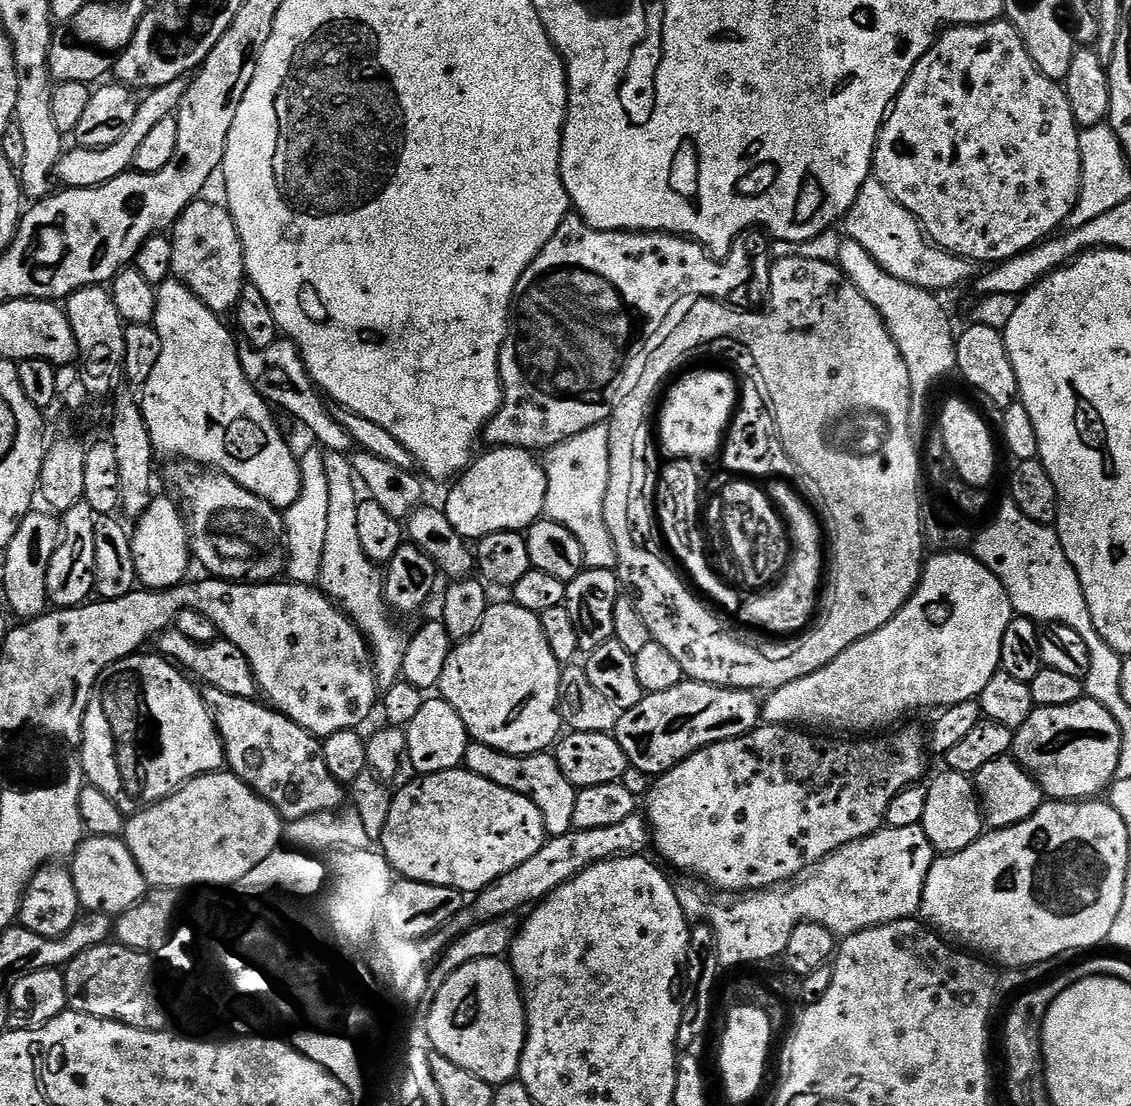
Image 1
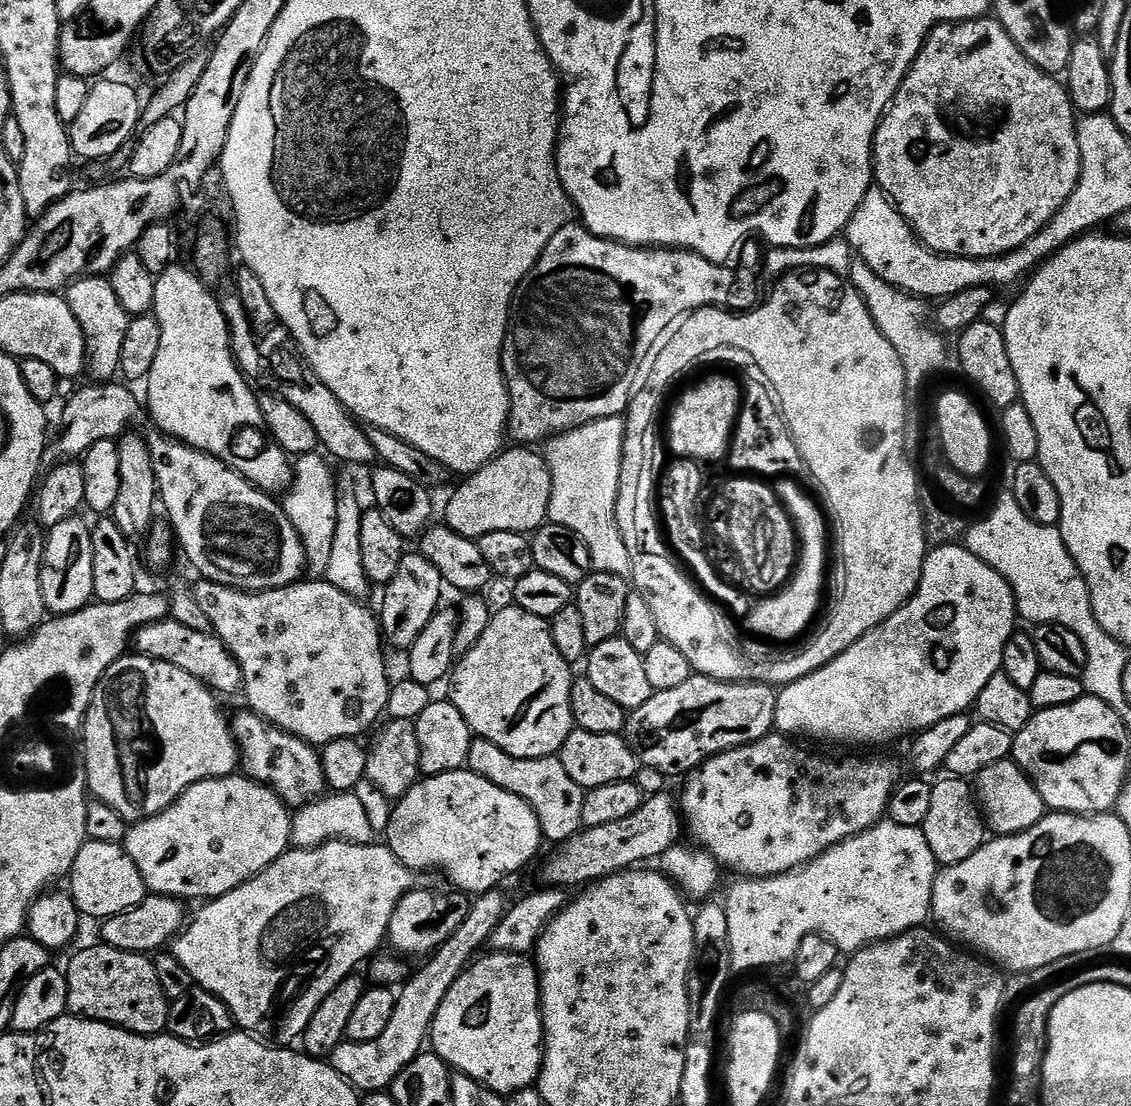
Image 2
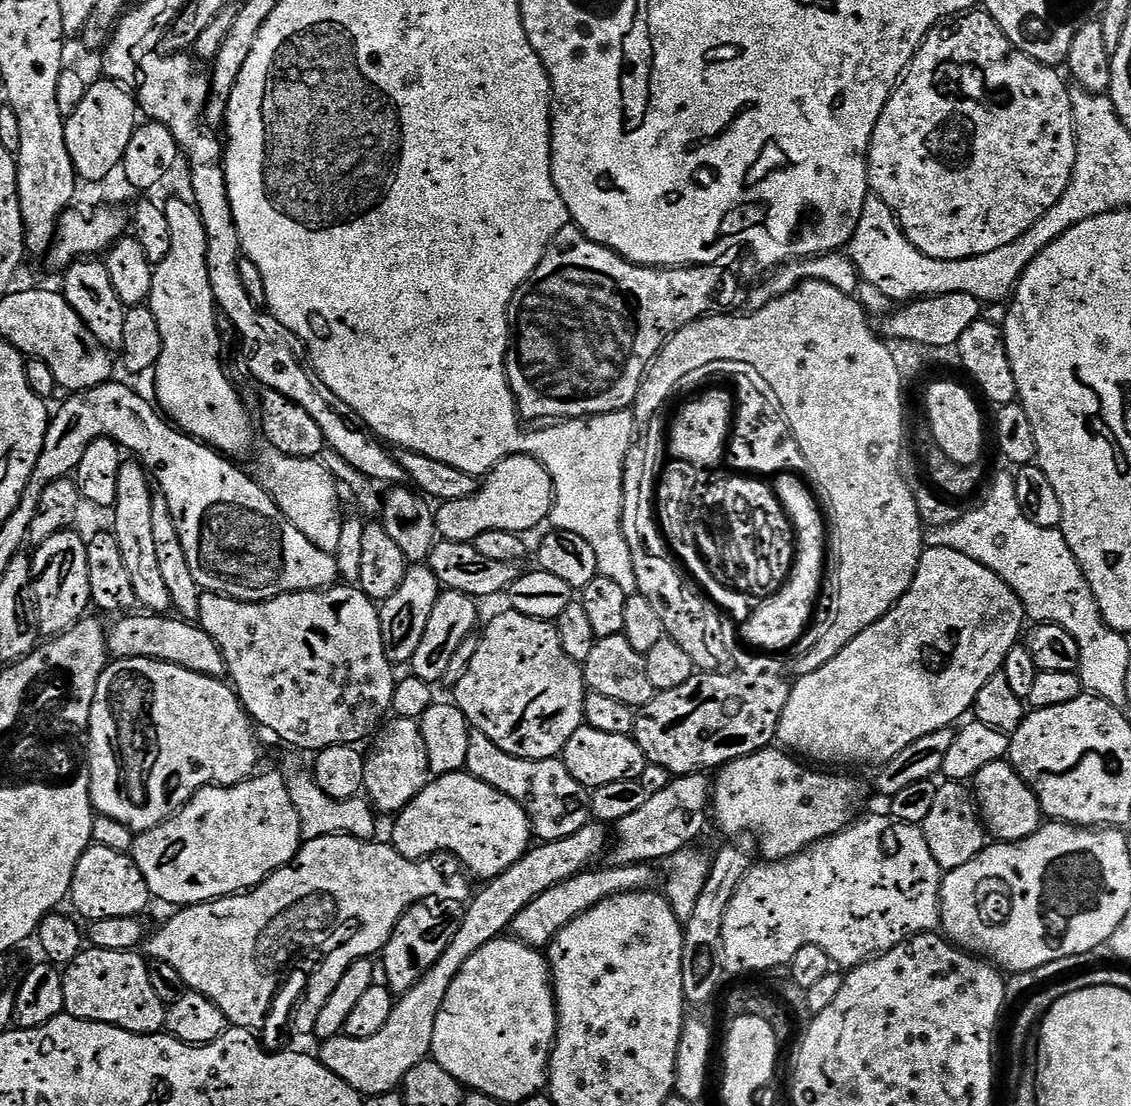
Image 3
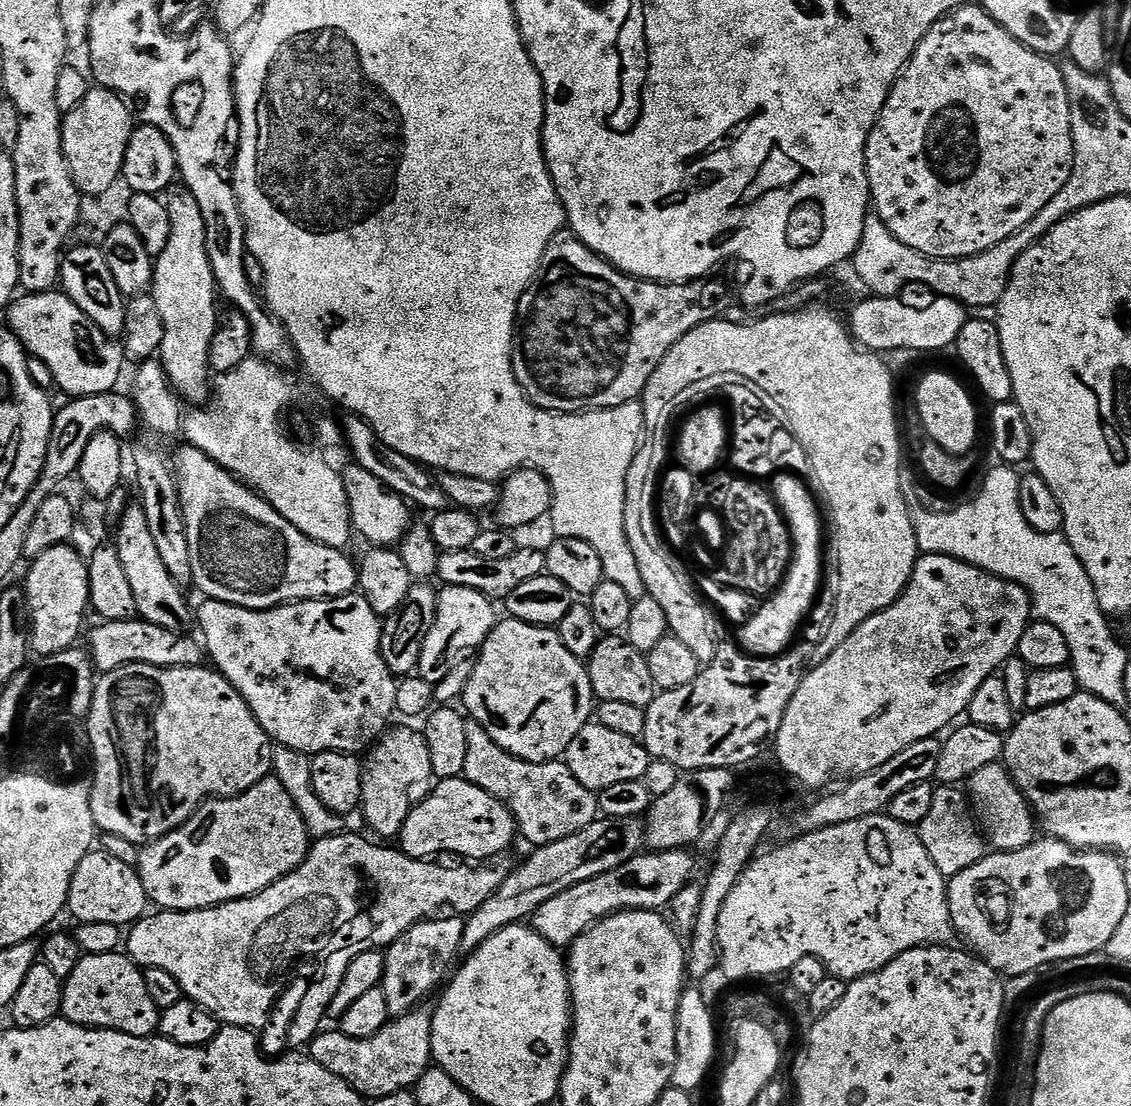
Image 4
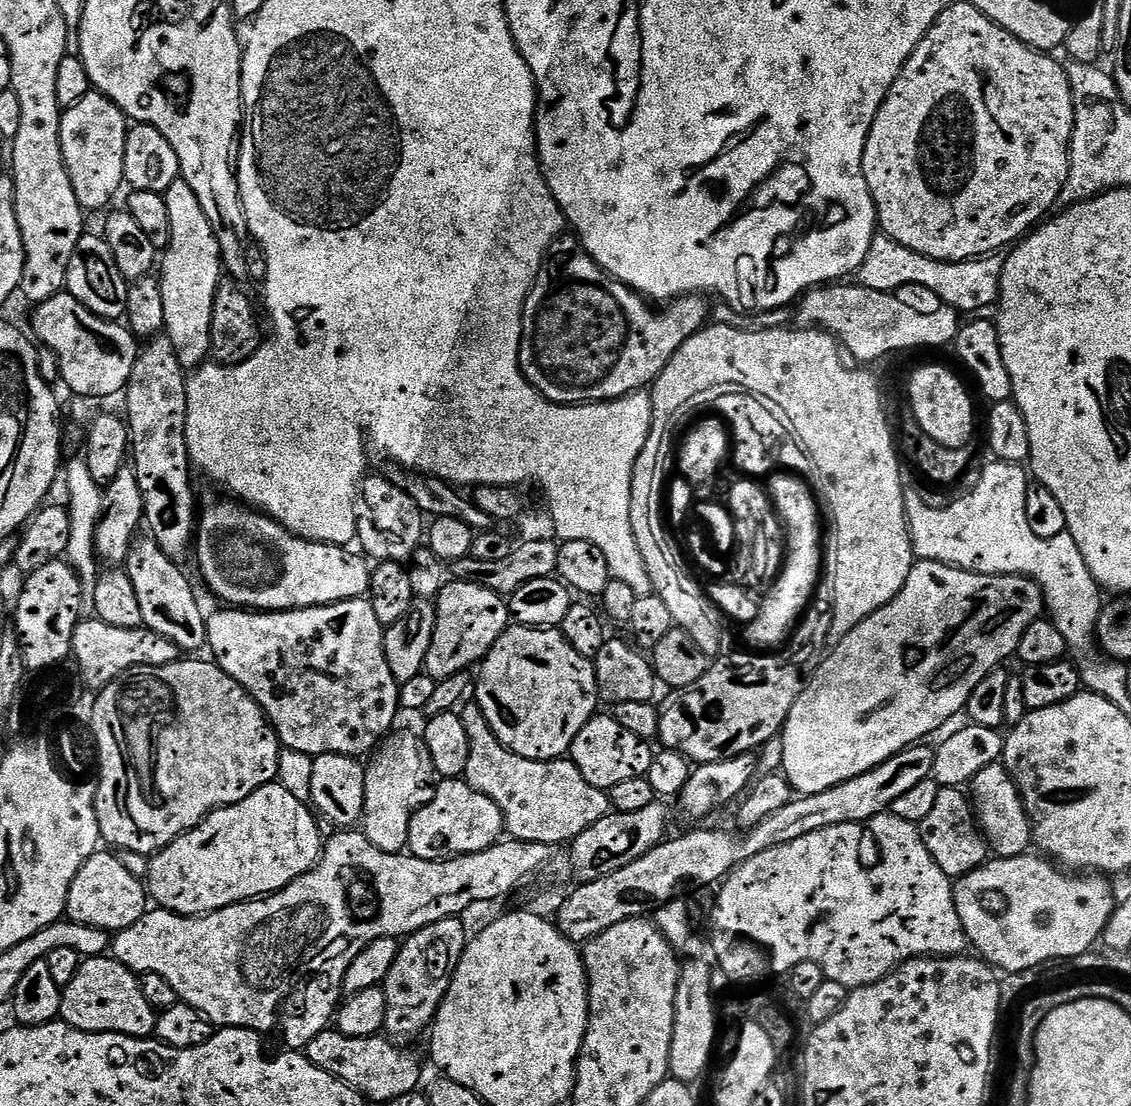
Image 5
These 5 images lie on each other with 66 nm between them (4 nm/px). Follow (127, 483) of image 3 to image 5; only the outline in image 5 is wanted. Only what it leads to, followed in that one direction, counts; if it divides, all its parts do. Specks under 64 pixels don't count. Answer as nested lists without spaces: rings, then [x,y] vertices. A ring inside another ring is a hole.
[[[151,538],[137,539],[128,552],[126,571],[134,590],[138,594],[138,606],[142,609],[143,627],[162,634],[164,638],[178,645],[183,653],[196,654],[204,643],[210,640],[206,612],[200,609],[200,600],[188,581],[185,569],[176,564]]]

